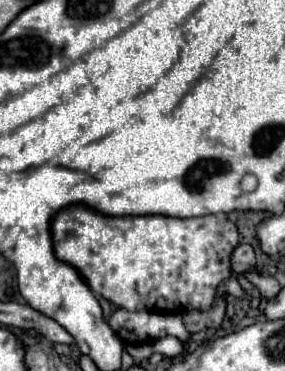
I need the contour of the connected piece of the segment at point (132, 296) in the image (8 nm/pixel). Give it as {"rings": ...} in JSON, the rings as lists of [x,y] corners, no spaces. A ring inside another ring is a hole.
{"rings":[[[73,204],[63,208],[51,222],[51,234],[53,234],[53,248],[59,260],[75,266],[81,276],[85,278],[85,282],[89,284],[89,288],[95,294],[101,294],[105,300],[113,302],[119,308],[125,308],[129,312],[141,312],[141,310],[153,310],[159,314],[179,314],[179,312],[187,312],[187,310],[199,310],[205,312],[207,308],[211,308],[211,304],[215,304],[217,298],[217,288],[223,280],[231,278],[231,254],[239,244],[239,232],[237,226],[221,216],[199,216],[199,218],[171,218],[171,216],[101,216],[95,210],[83,206],[83,204]]]}

